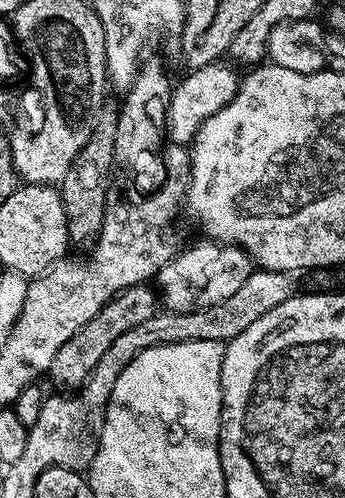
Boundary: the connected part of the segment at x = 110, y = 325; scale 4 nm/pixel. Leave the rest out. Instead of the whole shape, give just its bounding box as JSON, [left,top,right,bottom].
[49,283,157,389]

